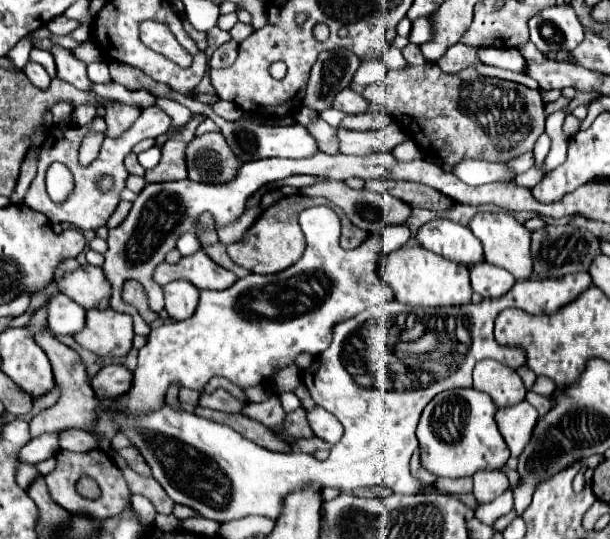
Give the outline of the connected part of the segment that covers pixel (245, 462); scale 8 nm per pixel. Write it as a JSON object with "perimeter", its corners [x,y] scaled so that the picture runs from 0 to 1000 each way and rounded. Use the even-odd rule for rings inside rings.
{"perimeter":[[[934,506],[918,518],[852,521],[826,551],[790,555],[787,562],[711,573],[669,570],[669,584],[675,581],[682,596],[695,596],[698,614],[715,610],[718,640],[708,655],[675,655],[669,647],[669,659],[656,659],[643,651],[630,588],[620,588],[613,573],[561,596],[548,607],[544,640],[495,692],[495,707],[518,751],[541,763],[564,796],[561,818],[548,822],[534,855],[505,840],[439,837],[374,788],[321,774],[308,763],[285,763],[275,751],[246,770],[203,770],[203,777],[197,777],[197,800],[216,814],[216,826],[226,829],[249,866],[252,889],[272,907],[285,933],[305,937],[354,970],[407,955],[456,963],[466,922],[495,904],[518,911],[544,904],[557,915],[577,915],[584,904],[630,900],[646,915],[682,918],[695,900],[672,881],[669,859],[685,833],[679,800],[698,748],[721,725],[774,718],[774,685],[784,670],[811,666],[839,685],[862,672],[862,657],[852,644],[813,636],[810,597],[816,581],[833,570],[862,573],[875,584],[911,581],[918,570],[948,555],[967,529],[967,506]],[[643,699],[656,699],[656,718],[643,714]]]}

